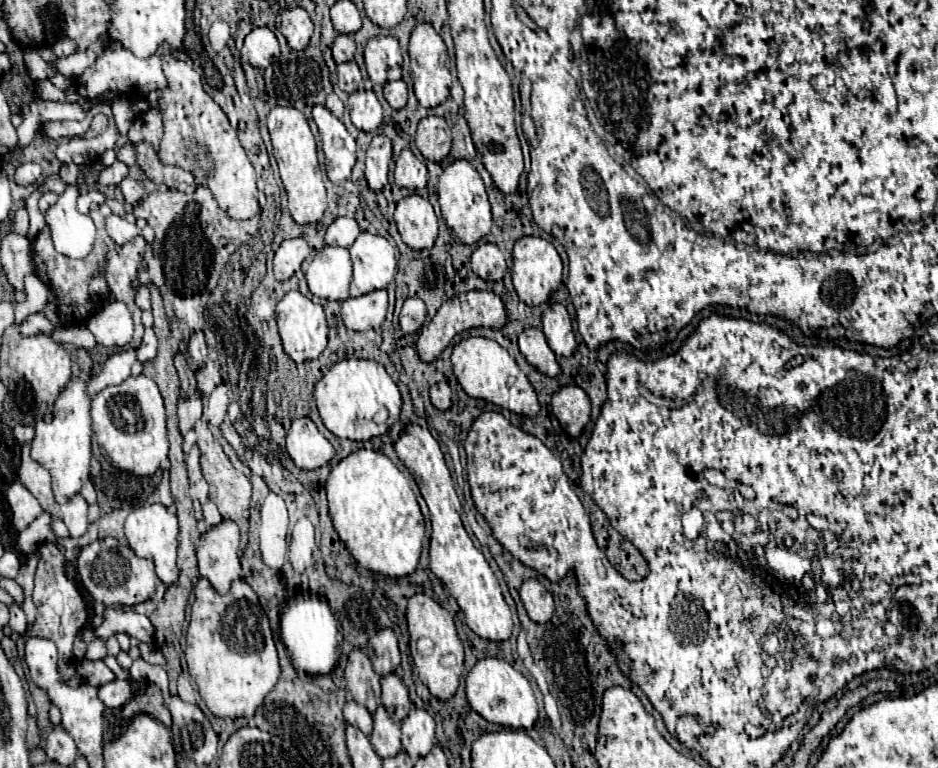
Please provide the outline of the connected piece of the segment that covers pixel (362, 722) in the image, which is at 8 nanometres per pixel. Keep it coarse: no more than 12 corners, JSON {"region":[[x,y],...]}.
{"region":[[352,699],[344,705],[344,719],[370,735],[372,715]]}

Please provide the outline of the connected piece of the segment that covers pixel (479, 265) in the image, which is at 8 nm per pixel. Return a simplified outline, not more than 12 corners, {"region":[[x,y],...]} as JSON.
{"region":[[482,241],[472,253],[472,269],[484,281],[500,281],[504,253]]}

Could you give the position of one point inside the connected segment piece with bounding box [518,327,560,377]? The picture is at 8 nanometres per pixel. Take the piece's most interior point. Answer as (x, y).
(533, 346)

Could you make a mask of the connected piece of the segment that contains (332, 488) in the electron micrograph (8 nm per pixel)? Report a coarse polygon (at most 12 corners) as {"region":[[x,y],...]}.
{"region":[[358,449],[332,467],[334,529],[362,567],[404,577],[426,529],[410,473]]}

